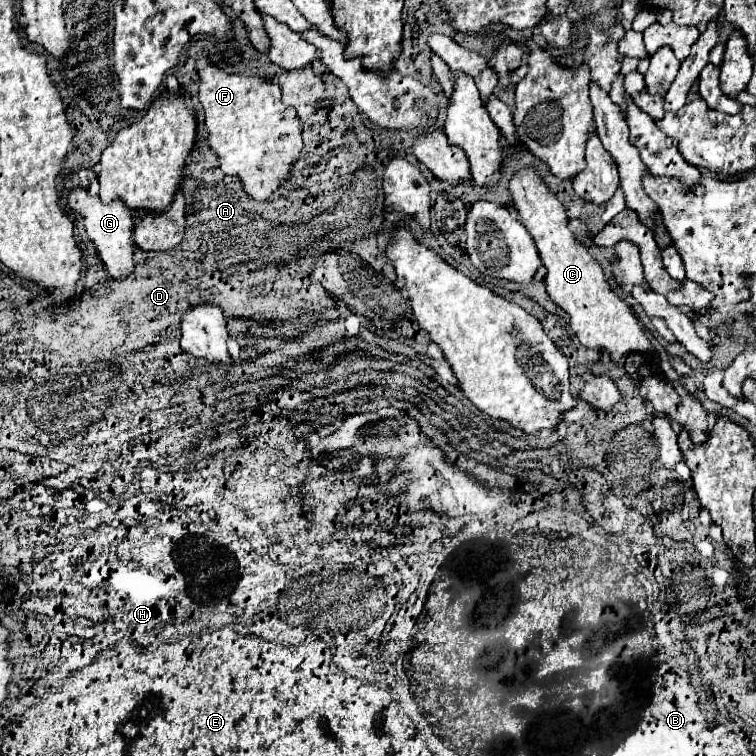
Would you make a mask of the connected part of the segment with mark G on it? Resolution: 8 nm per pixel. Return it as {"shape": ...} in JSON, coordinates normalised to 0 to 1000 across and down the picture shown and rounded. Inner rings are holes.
{"shape":[[[95,247],[90,255],[90,274],[98,276],[111,287],[111,300],[119,313],[119,319],[127,324],[130,337],[135,348],[140,351],[140,358],[151,369],[164,369],[175,361],[177,356],[177,343],[175,343],[175,329],[177,329],[177,311],[175,311],[175,282],[159,263],[151,263],[151,269],[135,269],[127,258],[122,258],[114,247]]]}

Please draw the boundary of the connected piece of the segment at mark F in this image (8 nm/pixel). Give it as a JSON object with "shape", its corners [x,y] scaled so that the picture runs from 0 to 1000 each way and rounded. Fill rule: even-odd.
{"shape":[[[267,67],[259,75],[259,91],[265,97],[262,131],[272,149],[275,187],[291,205],[291,224],[299,231],[317,234],[331,261],[354,266],[360,253],[378,239],[384,218],[399,197],[399,163],[392,147],[373,136],[373,118],[357,102],[296,97],[288,86],[280,86]]]}

